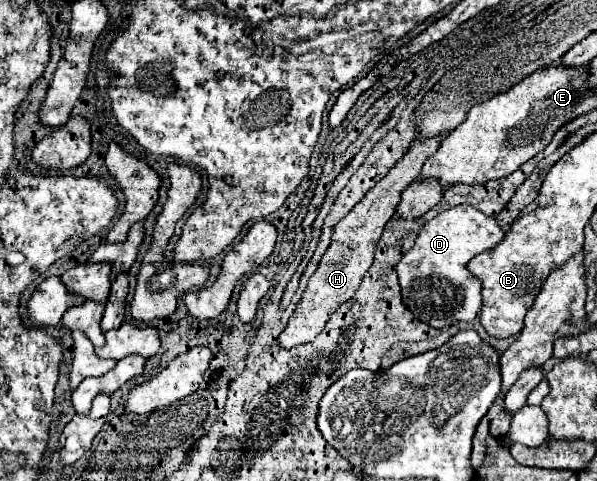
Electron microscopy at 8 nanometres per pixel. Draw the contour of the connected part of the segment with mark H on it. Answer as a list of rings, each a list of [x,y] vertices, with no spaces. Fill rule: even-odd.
[[[428,137],[428,139],[416,141],[406,151],[406,155],[396,163],[396,167],[392,167],[388,171],[388,175],[382,181],[378,181],[366,193],[366,197],[334,227],[332,243],[330,243],[328,251],[324,253],[316,273],[312,275],[312,279],[308,283],[308,289],[306,289],[306,293],[302,297],[302,303],[296,307],[294,315],[288,321],[286,331],[278,339],[280,347],[292,349],[296,345],[310,343],[324,329],[324,325],[328,323],[332,313],[358,291],[358,287],[362,283],[362,277],[366,275],[366,271],[372,265],[374,249],[376,249],[376,243],[380,241],[384,225],[392,219],[392,215],[396,211],[396,205],[400,203],[402,191],[412,181],[418,179],[418,175],[422,171],[422,165],[426,163],[426,159],[430,155],[436,153],[436,149],[440,147],[440,141],[442,141],[442,137]]]

